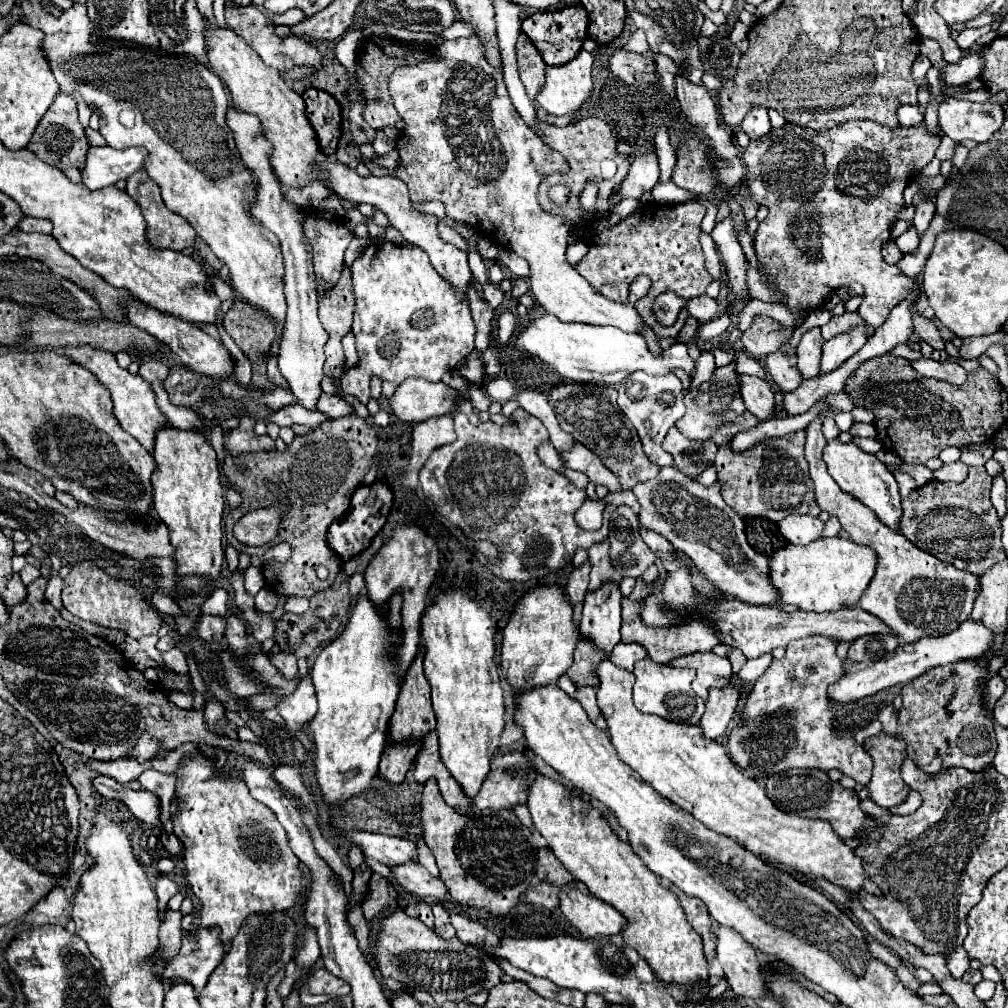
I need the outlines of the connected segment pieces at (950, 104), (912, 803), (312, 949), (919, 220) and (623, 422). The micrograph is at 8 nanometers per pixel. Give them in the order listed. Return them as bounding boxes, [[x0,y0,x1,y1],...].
[[938,96,1004,142],[889,789,922,816],[296,926,320,966],[914,198,936,234],[550,384,660,490]]

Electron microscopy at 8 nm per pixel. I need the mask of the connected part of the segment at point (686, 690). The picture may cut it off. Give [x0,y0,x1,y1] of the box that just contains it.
[634,658,704,724]

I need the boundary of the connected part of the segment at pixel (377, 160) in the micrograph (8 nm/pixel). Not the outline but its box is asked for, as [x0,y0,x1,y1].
[372,152,398,168]

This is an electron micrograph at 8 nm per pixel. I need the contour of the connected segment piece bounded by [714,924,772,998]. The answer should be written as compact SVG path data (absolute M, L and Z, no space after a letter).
M714 924L714 932L718 938L716 958L724 968L730 988L740 996L750 996L750 998L772 996L772 992L768 990L762 978L756 950L732 928Z

